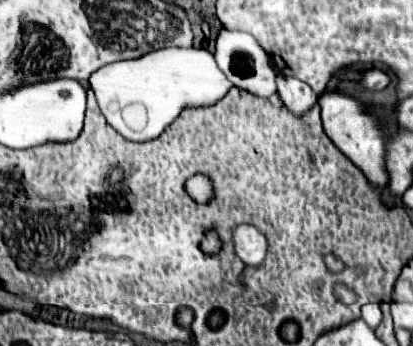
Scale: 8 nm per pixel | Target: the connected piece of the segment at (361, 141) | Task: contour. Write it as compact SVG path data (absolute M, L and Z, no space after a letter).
M338 72L332 76L332 86L334 90L332 92L326 92L326 96L320 96L320 106L322 106L322 124L324 124L324 132L328 134L328 138L368 176L368 180L380 188L384 188L388 184L388 172L386 172L386 160L384 160L384 134L386 134L386 126L380 126L378 120L374 116L370 116L358 100L354 100L352 96L346 96L346 94L340 94L338 92L338 86L344 86L344 84L350 84L346 78L352 78L348 76L348 72Z

